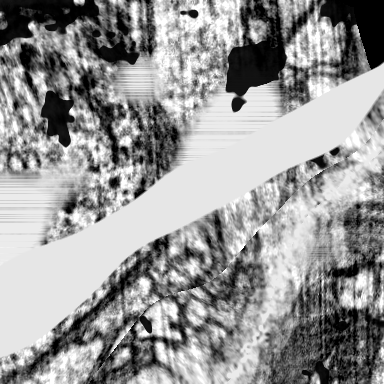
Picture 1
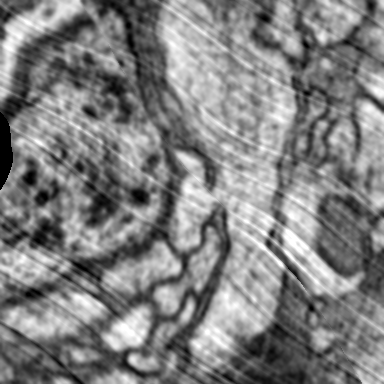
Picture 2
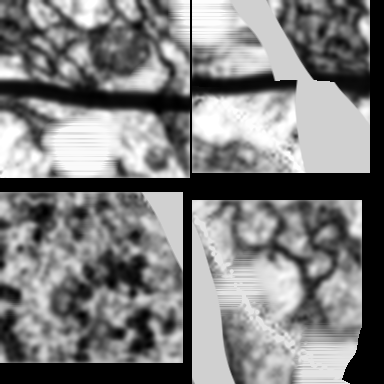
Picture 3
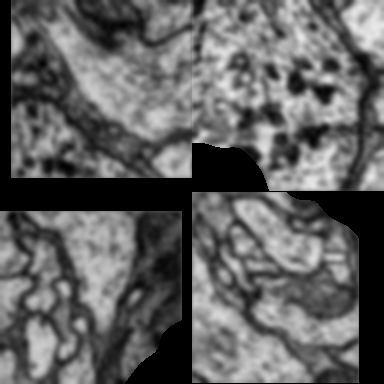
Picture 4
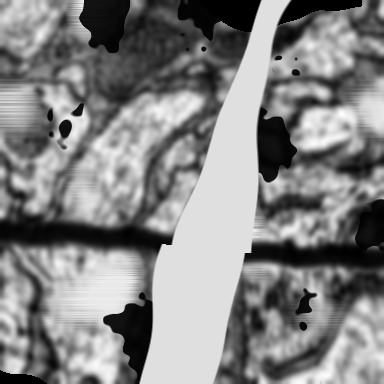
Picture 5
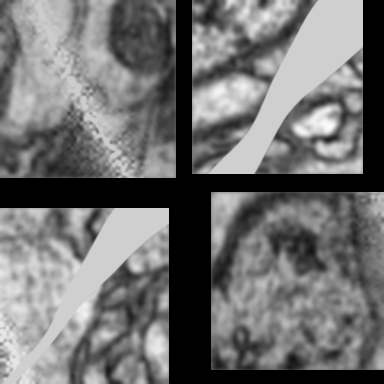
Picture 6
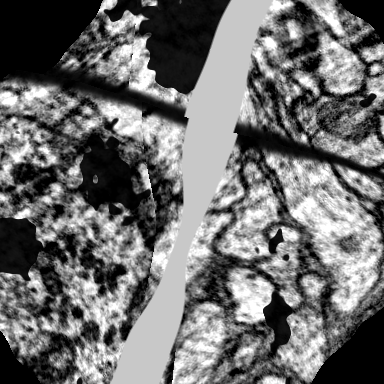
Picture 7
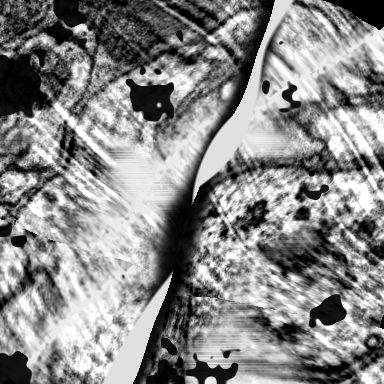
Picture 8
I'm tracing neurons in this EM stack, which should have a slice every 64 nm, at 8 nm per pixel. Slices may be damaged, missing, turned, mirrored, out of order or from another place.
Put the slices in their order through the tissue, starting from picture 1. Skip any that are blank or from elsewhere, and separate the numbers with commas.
1, 8, 6, 5, 2, 4, 3, 7

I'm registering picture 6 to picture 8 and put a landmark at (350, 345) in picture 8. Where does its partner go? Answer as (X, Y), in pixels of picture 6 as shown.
(243, 267)

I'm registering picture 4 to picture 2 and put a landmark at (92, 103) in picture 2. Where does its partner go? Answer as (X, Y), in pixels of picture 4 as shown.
(240, 8)

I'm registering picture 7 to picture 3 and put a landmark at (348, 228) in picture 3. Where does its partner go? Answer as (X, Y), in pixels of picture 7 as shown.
(336, 284)

